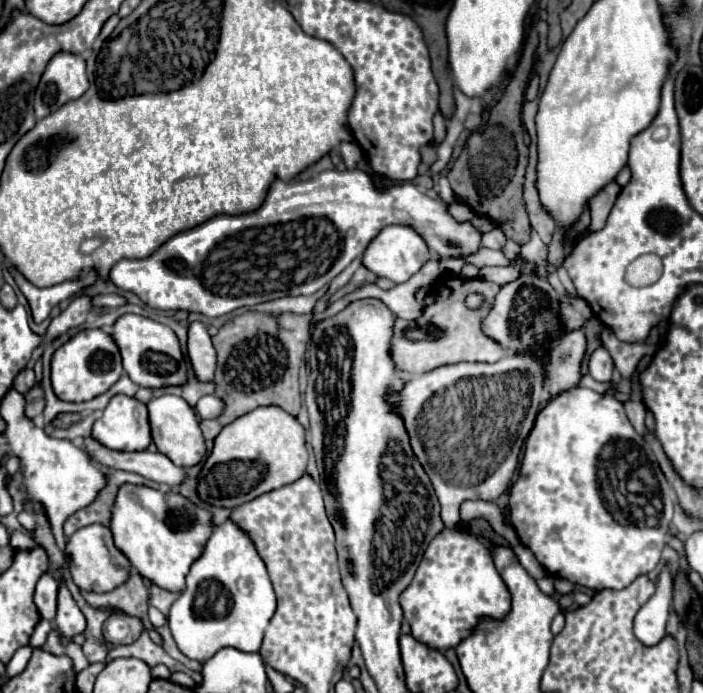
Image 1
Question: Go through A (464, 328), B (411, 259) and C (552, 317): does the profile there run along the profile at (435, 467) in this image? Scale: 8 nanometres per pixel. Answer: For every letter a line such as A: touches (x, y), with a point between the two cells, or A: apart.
A: touches (458, 362)
B: apart
C: touches (540, 367)

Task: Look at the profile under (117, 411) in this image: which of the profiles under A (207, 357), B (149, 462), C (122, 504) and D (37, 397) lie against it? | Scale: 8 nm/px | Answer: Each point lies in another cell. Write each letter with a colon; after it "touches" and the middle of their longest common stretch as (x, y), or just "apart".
A: apart
B: touches (115, 449)
C: apart
D: apart

